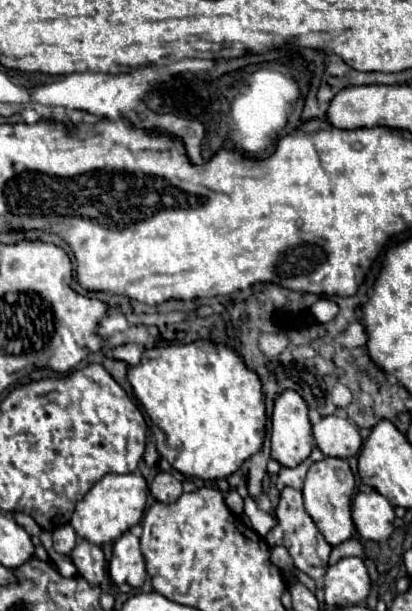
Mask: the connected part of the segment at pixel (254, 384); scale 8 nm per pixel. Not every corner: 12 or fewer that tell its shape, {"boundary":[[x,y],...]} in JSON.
{"boundary":[[155,346],[127,379],[163,457],[205,481],[261,449],[232,348]]}

